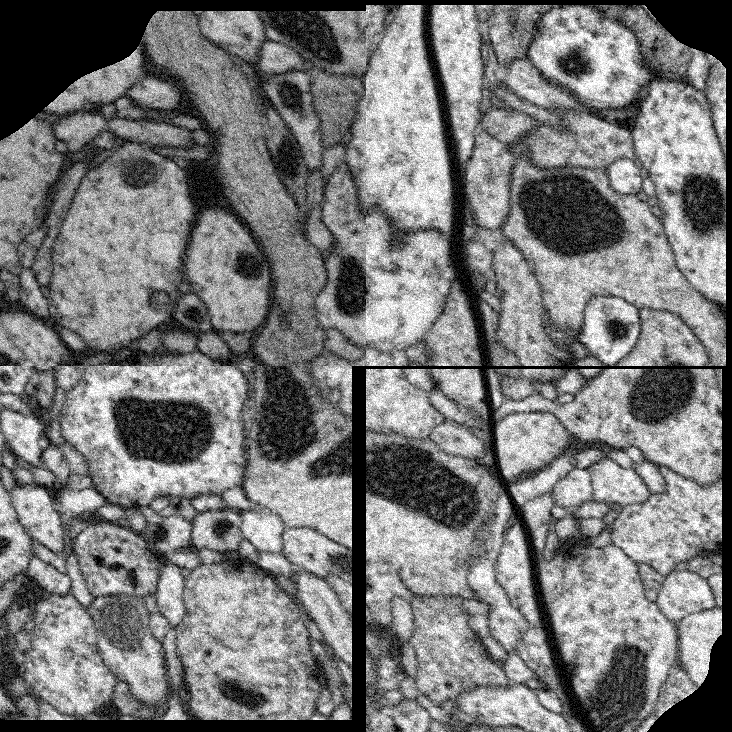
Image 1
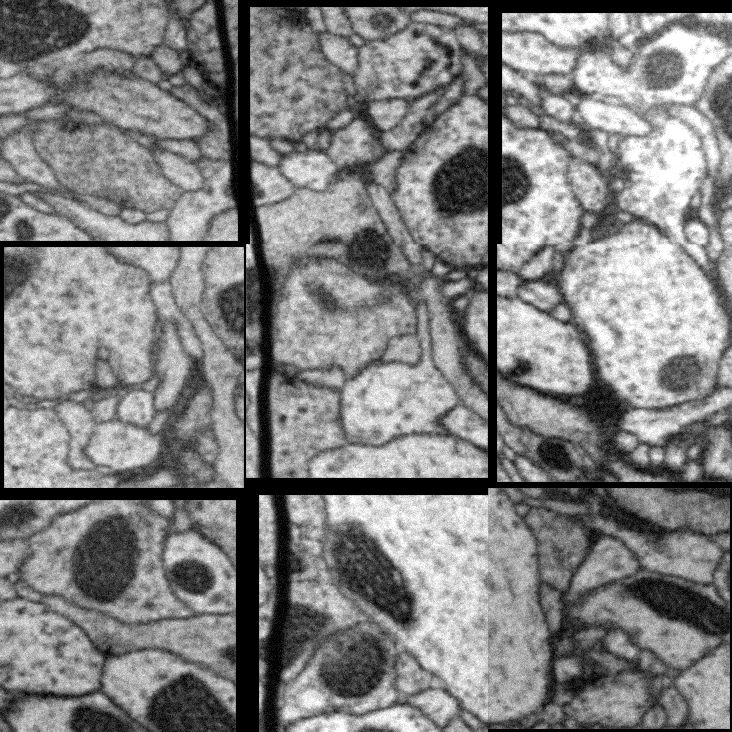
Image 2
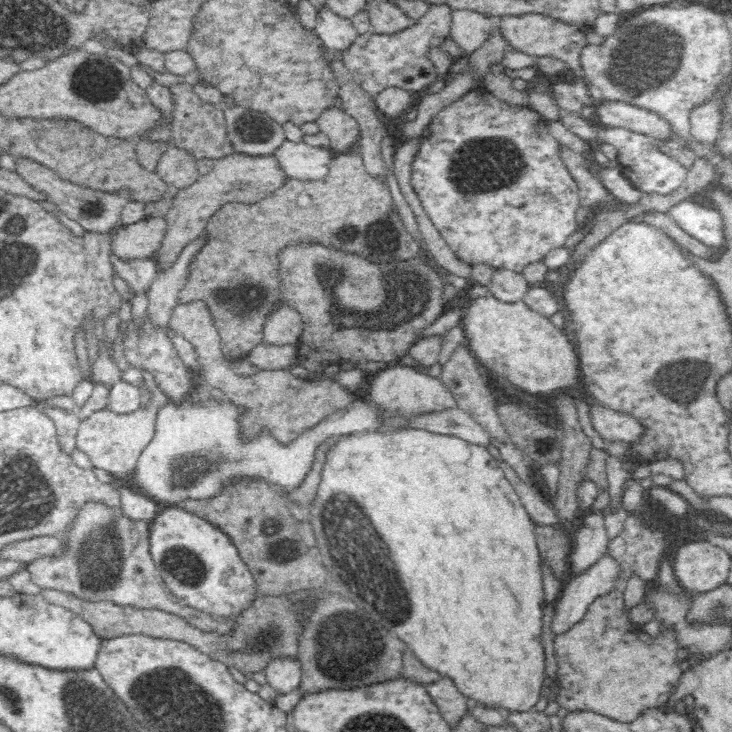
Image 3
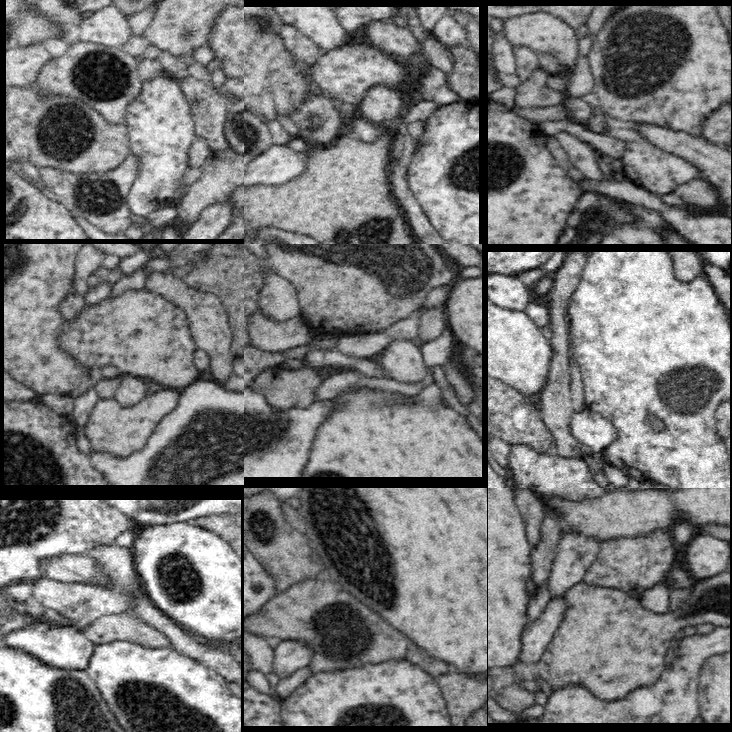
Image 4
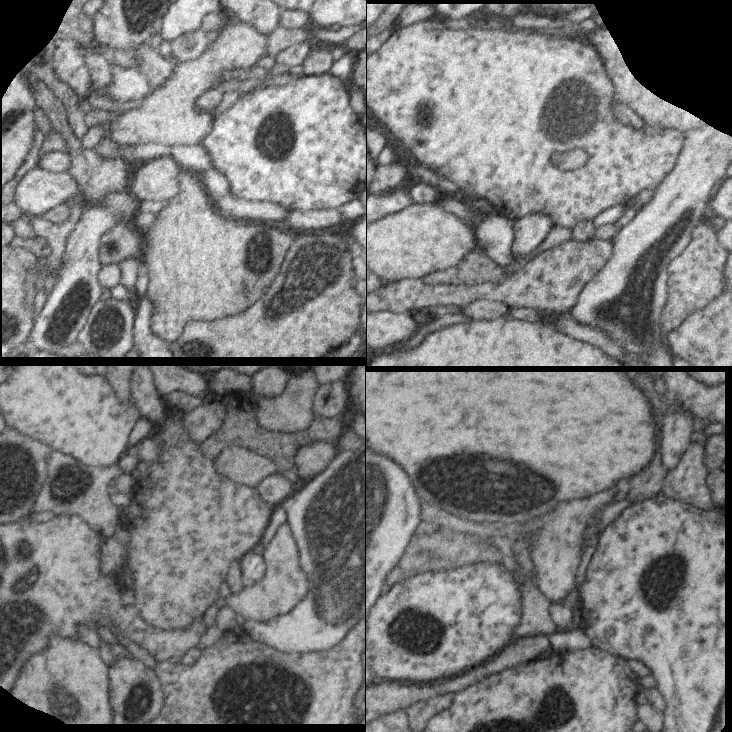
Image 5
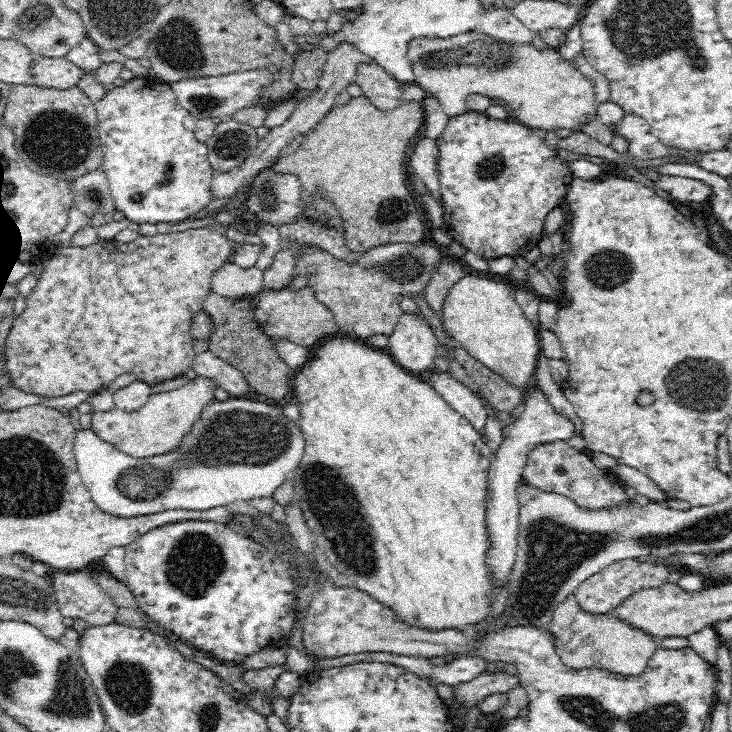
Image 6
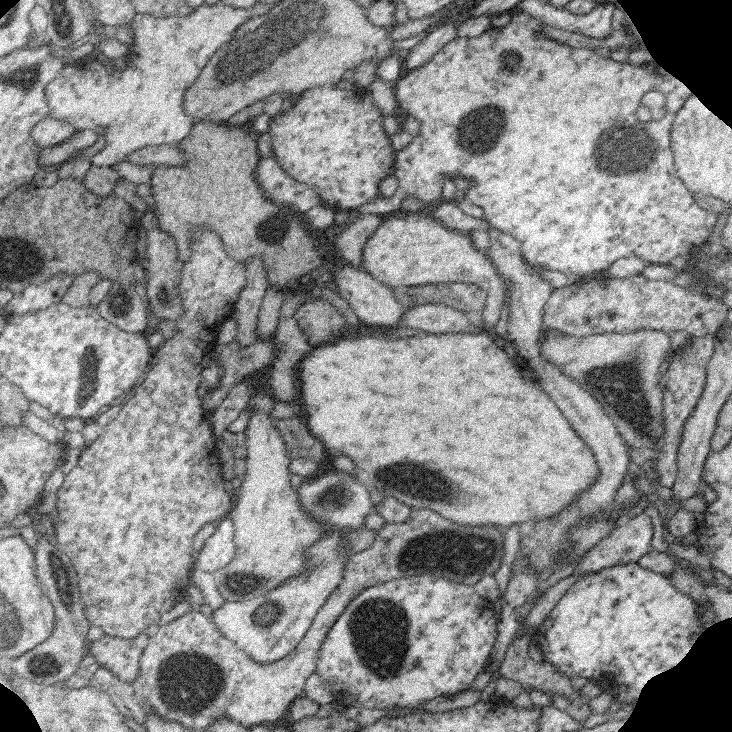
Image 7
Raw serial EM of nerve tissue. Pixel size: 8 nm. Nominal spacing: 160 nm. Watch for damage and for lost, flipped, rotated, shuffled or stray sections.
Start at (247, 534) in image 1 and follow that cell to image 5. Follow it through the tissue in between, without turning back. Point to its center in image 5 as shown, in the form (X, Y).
(168, 375)

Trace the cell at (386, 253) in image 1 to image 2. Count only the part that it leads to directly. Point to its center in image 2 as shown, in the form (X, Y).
(386, 400)

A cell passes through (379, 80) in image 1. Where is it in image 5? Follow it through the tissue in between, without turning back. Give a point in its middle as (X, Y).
(496, 421)

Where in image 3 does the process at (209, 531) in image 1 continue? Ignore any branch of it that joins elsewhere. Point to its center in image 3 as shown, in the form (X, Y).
(343, 131)

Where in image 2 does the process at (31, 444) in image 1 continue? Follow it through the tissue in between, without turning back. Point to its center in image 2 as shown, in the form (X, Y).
(613, 118)

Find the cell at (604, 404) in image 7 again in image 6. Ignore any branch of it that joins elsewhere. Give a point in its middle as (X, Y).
(559, 545)

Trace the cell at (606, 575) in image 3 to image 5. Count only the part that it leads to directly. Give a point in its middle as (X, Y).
(677, 430)

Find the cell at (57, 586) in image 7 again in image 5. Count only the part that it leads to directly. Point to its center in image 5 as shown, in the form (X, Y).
(136, 698)

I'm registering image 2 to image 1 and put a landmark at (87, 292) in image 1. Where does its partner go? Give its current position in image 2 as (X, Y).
(643, 250)

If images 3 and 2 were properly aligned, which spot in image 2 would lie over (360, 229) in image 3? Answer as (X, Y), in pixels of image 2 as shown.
(349, 236)

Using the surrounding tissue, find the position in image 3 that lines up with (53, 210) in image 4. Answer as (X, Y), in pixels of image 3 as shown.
(47, 216)

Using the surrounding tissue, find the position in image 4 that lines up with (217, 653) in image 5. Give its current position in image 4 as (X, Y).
(43, 413)

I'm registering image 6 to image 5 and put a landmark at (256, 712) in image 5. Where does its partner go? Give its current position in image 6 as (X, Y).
(14, 482)

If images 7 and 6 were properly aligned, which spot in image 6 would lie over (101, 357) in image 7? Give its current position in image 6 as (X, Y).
(179, 178)

